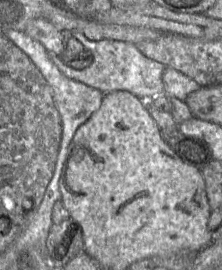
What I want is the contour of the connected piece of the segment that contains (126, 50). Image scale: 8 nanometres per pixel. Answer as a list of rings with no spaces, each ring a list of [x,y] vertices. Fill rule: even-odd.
[[[72,30],[69,34],[92,52],[94,61],[88,68],[78,70],[64,63],[56,54],[49,53],[58,69],[68,78],[94,87],[103,94],[123,90],[145,101],[165,94],[162,75],[166,66],[146,57],[133,43],[111,39],[91,40],[80,30]]]

